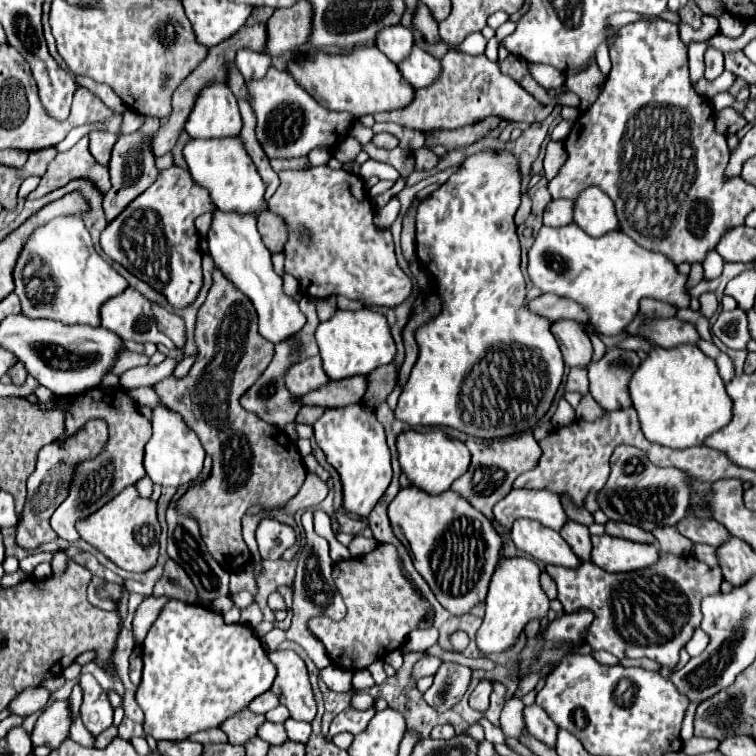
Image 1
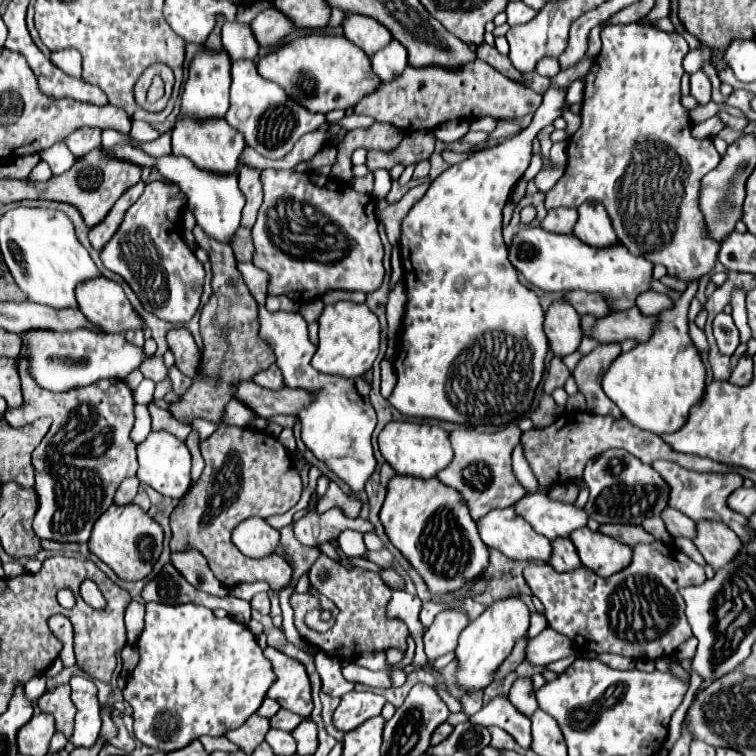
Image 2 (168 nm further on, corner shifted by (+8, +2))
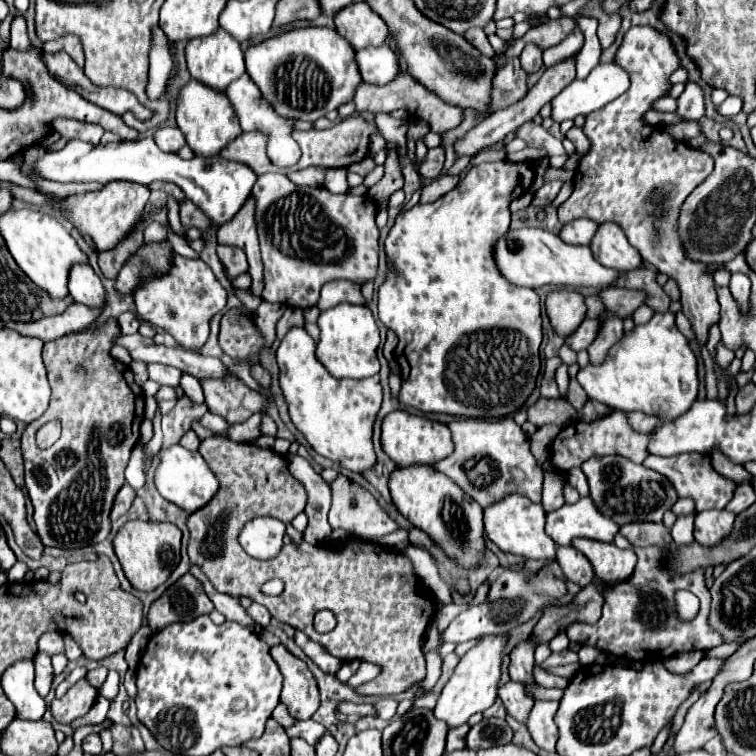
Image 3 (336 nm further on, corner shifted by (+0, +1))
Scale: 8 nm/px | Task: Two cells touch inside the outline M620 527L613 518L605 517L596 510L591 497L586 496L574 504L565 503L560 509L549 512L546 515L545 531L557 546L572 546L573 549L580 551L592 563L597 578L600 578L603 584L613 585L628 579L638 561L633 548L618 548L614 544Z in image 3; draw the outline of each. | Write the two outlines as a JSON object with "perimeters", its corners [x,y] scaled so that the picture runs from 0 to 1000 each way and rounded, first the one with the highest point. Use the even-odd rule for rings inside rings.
{"perimeters":[[[[780,656],[759,667],[747,665],[722,681],[721,702],[737,722],[755,722],[761,712],[787,713],[812,720],[820,694],[788,675]]],[[[761,712],[755,716],[755,722],[778,738],[790,765],[803,774],[831,766],[839,757],[844,742],[837,725],[817,725],[813,720],[787,713]]]]}

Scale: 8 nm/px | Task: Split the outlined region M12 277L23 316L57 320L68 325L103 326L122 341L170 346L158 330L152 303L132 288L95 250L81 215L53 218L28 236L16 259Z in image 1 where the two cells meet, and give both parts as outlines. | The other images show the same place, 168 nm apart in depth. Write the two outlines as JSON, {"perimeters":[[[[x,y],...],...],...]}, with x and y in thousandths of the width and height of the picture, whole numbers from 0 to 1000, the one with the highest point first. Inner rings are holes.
{"perimeters":[[[[101,283],[70,288],[52,302],[46,302],[29,325],[16,366],[20,376],[17,386],[26,396],[30,418],[44,422],[75,423],[75,426],[90,430],[126,433],[134,431],[132,409],[138,399],[142,399],[143,394],[159,390],[168,384],[171,377],[169,372],[127,333],[110,288]]],[[[172,377],[159,390],[143,394],[142,399],[138,399],[132,409],[132,429],[136,434],[142,434],[149,442],[156,443],[165,452],[202,452],[206,456],[225,458],[222,446],[209,437],[204,414],[201,414],[201,401]]]]}

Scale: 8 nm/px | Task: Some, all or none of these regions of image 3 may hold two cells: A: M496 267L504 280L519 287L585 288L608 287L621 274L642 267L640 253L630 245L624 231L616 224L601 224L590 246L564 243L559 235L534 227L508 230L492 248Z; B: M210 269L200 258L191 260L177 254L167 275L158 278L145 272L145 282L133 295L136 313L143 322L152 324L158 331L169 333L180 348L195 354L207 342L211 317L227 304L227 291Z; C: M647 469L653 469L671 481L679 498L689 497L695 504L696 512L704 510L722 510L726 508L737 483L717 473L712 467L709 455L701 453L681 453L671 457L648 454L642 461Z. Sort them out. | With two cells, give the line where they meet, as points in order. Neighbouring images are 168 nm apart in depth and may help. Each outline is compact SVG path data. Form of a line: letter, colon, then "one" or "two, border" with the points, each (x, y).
A: two, border (589, 246), (591, 254), (601, 264), (620, 274)
B: one
C: one

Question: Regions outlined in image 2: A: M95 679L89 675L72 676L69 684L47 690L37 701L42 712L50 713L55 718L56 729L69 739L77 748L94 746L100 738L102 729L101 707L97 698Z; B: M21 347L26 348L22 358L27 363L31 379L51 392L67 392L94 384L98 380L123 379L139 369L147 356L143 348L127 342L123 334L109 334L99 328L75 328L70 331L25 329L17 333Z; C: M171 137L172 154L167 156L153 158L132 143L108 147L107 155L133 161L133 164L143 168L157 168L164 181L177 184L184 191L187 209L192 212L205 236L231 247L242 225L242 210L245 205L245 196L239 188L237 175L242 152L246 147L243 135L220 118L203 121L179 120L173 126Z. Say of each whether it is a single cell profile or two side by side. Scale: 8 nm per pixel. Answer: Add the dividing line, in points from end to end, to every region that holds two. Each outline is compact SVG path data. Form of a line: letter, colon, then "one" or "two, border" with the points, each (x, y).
A: two, border (69, 684), (70, 698), (76, 710), (72, 735), (68, 738)
B: one
C: two, border (172, 154), (183, 156), (197, 167), (206, 171), (220, 174), (236, 173)

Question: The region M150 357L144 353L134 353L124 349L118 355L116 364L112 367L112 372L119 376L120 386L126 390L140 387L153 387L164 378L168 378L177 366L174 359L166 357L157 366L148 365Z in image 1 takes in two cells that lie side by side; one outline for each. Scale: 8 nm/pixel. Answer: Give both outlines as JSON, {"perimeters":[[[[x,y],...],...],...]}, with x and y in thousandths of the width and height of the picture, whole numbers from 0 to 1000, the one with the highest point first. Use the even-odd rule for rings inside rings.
{"perimeters":[[[[164,462],[156,470],[156,476],[153,476],[153,481],[148,485],[148,492],[153,497],[159,497],[163,492],[168,492],[172,487],[179,487],[183,484],[193,484],[198,479],[198,472],[193,471],[190,467],[177,467],[169,464],[169,462]]],[[[220,472],[213,481],[208,484],[193,483],[172,487],[157,497],[159,511],[167,516],[185,512],[202,512],[217,500],[222,500],[233,487],[234,479],[230,475]]]]}

